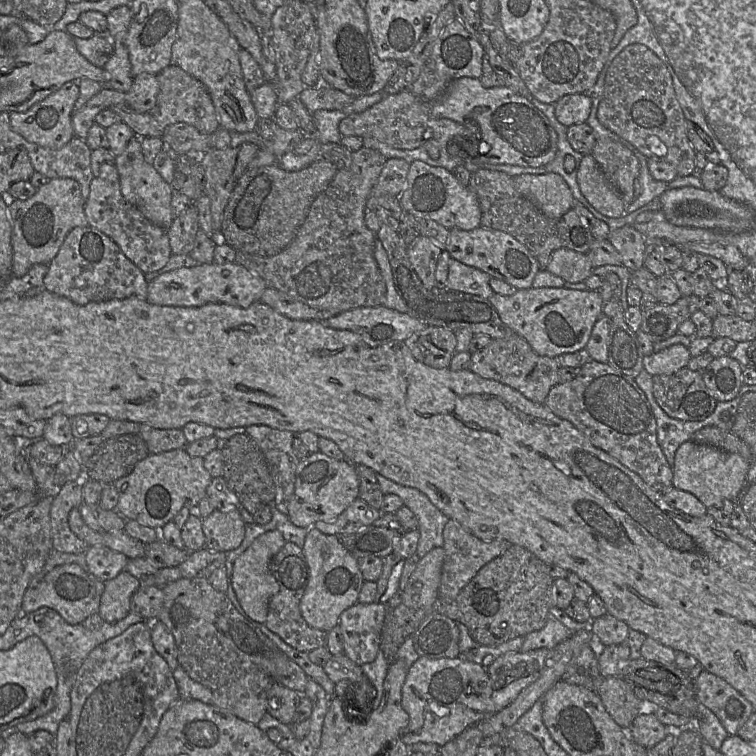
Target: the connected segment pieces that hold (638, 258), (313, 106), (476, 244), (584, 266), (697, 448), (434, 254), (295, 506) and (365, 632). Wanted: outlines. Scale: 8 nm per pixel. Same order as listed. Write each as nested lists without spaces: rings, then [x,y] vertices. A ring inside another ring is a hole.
[[[633,225],[612,229],[609,241],[621,255],[622,265],[631,272],[644,267],[648,241]]]
[[[328,84],[307,87],[297,98],[313,114],[318,110],[342,110],[350,105],[355,98]]]
[[[477,227],[473,230],[449,229],[445,250],[451,258],[478,268],[493,278],[500,279],[517,289],[532,287],[535,275],[541,270],[537,259],[516,238],[505,232]]]
[[[568,248],[555,250],[546,270],[566,282],[584,282],[593,273],[593,266],[586,254]]]
[[[686,441],[678,448],[673,464],[673,487],[695,495],[707,508],[720,507],[724,500],[736,501],[745,485],[750,462],[736,453]]]
[[[423,235],[417,236],[407,248],[413,268],[428,289],[434,288],[436,285],[435,271],[441,252],[441,247],[436,242]]]
[[[319,451],[299,461],[287,515],[295,526],[310,529],[318,521],[335,520],[357,498],[358,477],[355,465],[345,459],[333,459]]]
[[[357,602],[344,610],[338,626],[343,636],[344,654],[361,666],[375,660],[381,642],[386,605]]]

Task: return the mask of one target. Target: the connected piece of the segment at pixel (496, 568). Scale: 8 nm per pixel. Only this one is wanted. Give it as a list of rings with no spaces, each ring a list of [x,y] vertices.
[[[511,544],[500,556],[484,565],[450,604],[438,605],[438,611],[464,624],[478,645],[497,646],[516,637],[525,637],[543,628],[550,609],[556,606],[554,578],[548,573],[547,565],[526,548]]]

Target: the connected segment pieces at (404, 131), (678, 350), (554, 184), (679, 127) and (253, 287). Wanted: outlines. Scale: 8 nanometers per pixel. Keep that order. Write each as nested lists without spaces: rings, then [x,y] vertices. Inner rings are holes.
[[[411,91],[388,94],[367,110],[348,115],[339,124],[342,136],[372,137],[388,146],[401,150],[419,148],[425,142],[425,132],[430,118],[431,102],[426,102]]]
[[[674,344],[649,356],[644,356],[644,369],[652,376],[672,374],[687,367],[692,356],[689,348],[682,344]]]
[[[557,173],[522,174],[514,177],[516,189],[530,199],[549,218],[560,218],[577,201],[564,179]]]
[[[629,45],[612,61],[606,73],[597,117],[604,127],[630,142],[648,159],[660,159],[673,165],[679,177],[697,172],[696,151],[687,135],[688,120],[676,98],[672,76],[662,60],[645,45]]]
[[[216,262],[181,267],[165,272],[149,281],[147,300],[153,304],[174,306],[201,306],[207,303],[226,303],[247,308],[260,301],[266,281],[238,262],[218,264]]]

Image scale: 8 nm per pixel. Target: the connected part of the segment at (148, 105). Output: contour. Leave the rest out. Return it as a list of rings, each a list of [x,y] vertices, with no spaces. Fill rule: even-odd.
[[[141,73],[134,77],[133,85],[127,92],[127,104],[139,113],[149,113],[160,92],[157,75]]]

